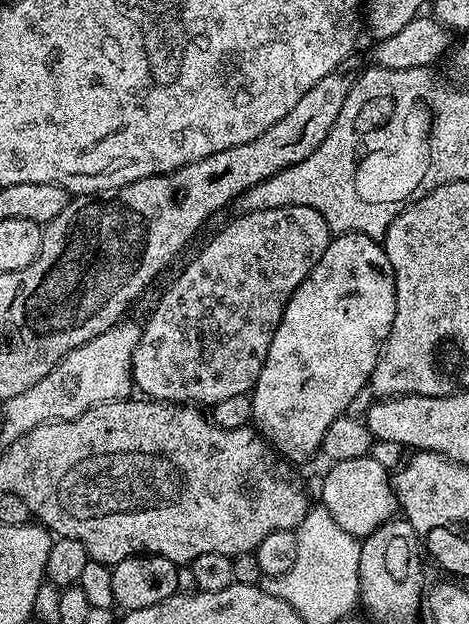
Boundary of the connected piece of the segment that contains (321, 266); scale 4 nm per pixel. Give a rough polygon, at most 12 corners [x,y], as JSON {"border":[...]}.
{"border":[[330,239],[251,395],[290,464],[366,391],[395,322],[393,267]]}

